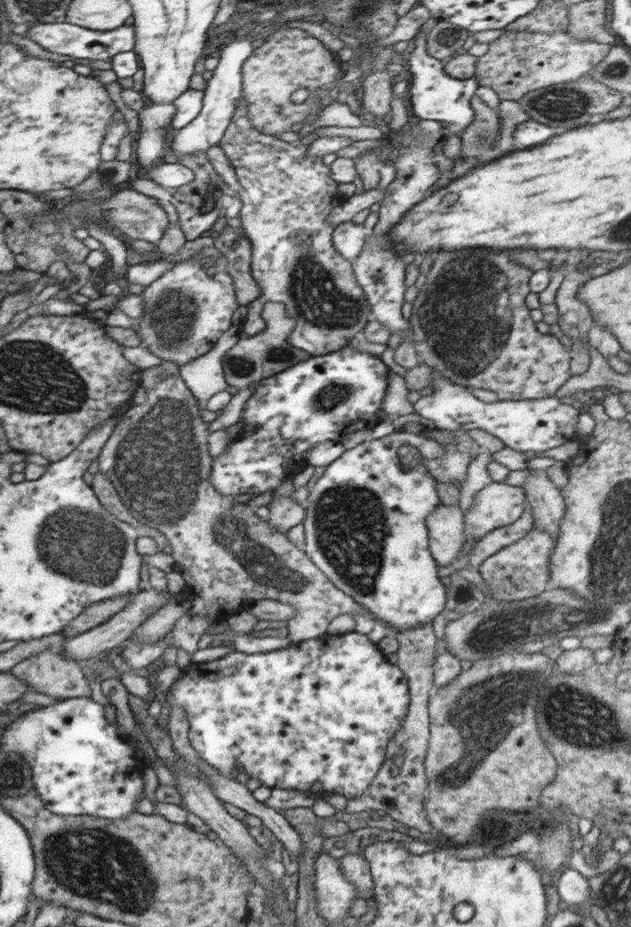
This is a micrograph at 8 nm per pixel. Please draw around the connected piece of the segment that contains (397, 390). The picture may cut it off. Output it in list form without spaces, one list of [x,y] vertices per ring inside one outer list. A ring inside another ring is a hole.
[[[389,368],[386,396],[376,415],[384,419],[388,415],[403,416],[413,413],[412,396],[413,393],[407,388],[405,379]]]

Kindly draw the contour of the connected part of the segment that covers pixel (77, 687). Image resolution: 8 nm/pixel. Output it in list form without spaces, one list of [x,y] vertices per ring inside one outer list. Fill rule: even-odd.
[[[61,647],[49,648],[40,654],[33,654],[22,659],[10,670],[14,676],[26,682],[34,691],[42,692],[46,696],[54,696],[56,699],[73,699],[90,697],[91,690],[89,681],[82,671],[83,663],[76,660],[68,660],[61,654]]]

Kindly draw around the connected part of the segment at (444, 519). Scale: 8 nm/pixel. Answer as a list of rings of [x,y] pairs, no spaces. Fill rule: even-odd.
[[[440,504],[440,507],[436,507],[428,517],[426,517],[426,526],[429,536],[429,549],[434,560],[439,567],[448,567],[458,556],[458,552],[462,550],[464,542],[467,541],[465,535],[465,520],[464,513],[461,510],[459,504],[453,506],[445,506]]]

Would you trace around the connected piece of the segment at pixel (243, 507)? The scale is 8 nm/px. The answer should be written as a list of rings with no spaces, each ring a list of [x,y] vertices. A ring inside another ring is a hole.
[[[171,374],[171,376],[161,376],[161,380],[155,386],[155,388],[146,389],[147,397],[146,402],[142,406],[132,406],[127,411],[124,412],[122,419],[114,428],[110,439],[105,443],[102,448],[101,454],[98,456],[98,472],[104,474],[110,483],[115,486],[115,490],[123,504],[127,506],[128,510],[131,510],[138,521],[143,521],[144,524],[155,527],[157,530],[162,532],[167,538],[168,544],[172,547],[171,555],[175,560],[175,567],[186,581],[186,592],[192,596],[193,606],[190,607],[175,623],[172,630],[165,634],[160,640],[151,643],[143,643],[142,641],[130,641],[124,643],[124,651],[122,652],[123,660],[131,666],[132,668],[144,668],[148,664],[152,664],[154,660],[158,660],[160,656],[163,656],[164,650],[170,648],[170,646],[176,646],[178,649],[183,648],[186,652],[192,656],[194,652],[198,650],[198,641],[207,628],[212,624],[216,623],[216,613],[210,612],[208,610],[208,602],[211,600],[220,600],[220,608],[224,610],[234,610],[234,608],[240,608],[242,604],[251,605],[253,601],[262,599],[272,599],[278,602],[285,602],[286,604],[291,604],[295,608],[295,615],[288,620],[287,628],[289,629],[289,635],[294,644],[300,641],[307,641],[312,639],[322,638],[326,635],[326,628],[328,624],[332,622],[333,618],[340,616],[340,614],[355,614],[355,612],[361,612],[361,614],[370,615],[374,620],[374,626],[372,632],[369,632],[368,639],[372,643],[380,642],[380,639],[386,638],[386,636],[395,636],[396,630],[390,625],[386,625],[384,621],[377,619],[370,614],[368,609],[365,609],[359,602],[356,602],[351,596],[348,596],[345,592],[342,592],[336,585],[334,585],[328,578],[313,564],[313,562],[306,556],[303,549],[296,547],[294,543],[289,541],[286,534],[282,534],[271,527],[271,524],[267,523],[266,519],[262,519],[256,516],[256,508],[248,507],[247,504],[238,504],[235,497],[232,495],[222,495],[216,491],[210,483],[210,472],[212,472],[212,462],[213,458],[209,455],[208,450],[208,423],[204,422],[200,418],[199,400],[191,393],[191,390],[186,386],[186,383],[181,379],[179,375]]]

